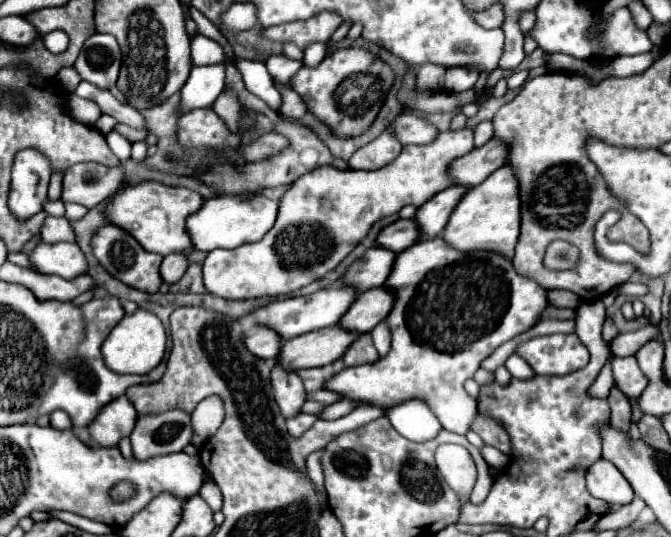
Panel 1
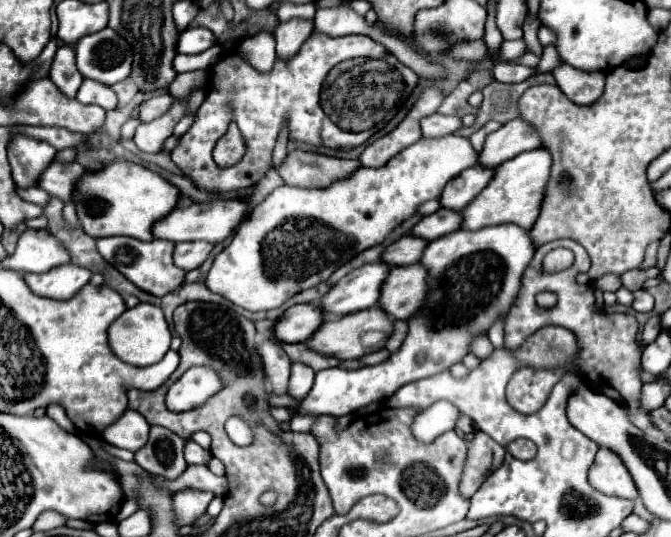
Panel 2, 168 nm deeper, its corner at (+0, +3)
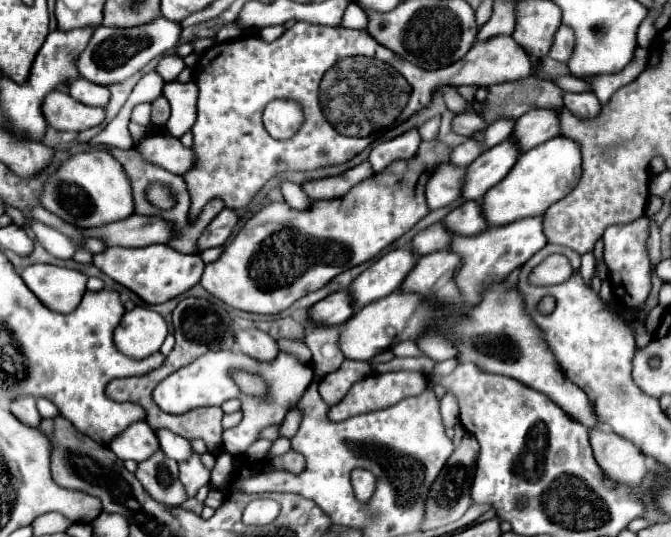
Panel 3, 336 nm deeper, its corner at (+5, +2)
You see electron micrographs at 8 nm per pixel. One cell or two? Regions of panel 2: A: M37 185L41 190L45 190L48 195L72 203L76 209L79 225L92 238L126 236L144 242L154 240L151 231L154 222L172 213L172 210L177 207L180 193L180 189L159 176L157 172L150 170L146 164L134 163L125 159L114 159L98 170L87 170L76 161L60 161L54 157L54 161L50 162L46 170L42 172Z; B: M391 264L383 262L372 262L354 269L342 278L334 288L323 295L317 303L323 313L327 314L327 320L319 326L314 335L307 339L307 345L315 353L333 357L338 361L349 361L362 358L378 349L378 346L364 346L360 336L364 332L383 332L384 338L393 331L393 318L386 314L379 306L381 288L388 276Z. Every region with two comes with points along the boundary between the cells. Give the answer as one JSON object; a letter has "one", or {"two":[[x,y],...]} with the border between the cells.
{"A":{"two":[[85,169],[74,181],[69,201]]},"B":{"two":[[378,305],[353,312],[328,318]]}}

